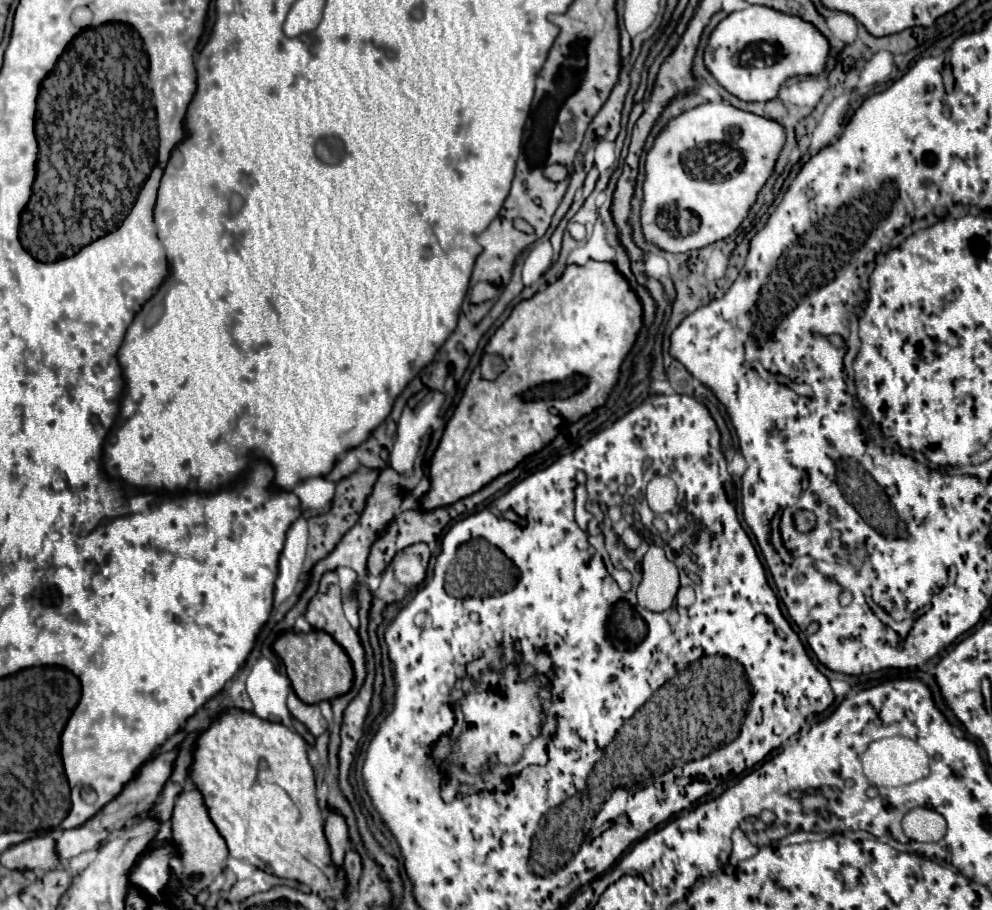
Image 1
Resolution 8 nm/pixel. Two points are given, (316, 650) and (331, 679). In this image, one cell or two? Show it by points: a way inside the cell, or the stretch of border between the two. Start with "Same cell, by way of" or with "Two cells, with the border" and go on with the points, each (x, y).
Same cell, by way of (317, 664)

